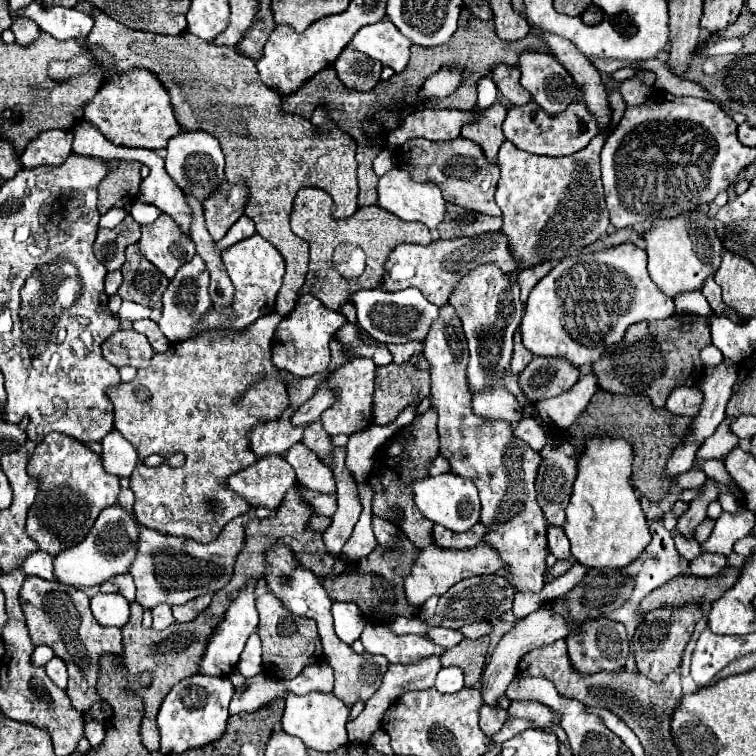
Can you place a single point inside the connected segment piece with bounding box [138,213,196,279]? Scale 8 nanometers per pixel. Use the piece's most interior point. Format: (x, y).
(163, 244)

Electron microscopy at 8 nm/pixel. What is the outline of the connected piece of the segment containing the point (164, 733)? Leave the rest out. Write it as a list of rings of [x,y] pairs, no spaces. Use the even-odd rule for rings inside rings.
[[[192,675],[174,685],[158,713],[158,727],[162,737],[160,753],[184,753],[188,749],[198,749],[212,741],[218,741],[226,733],[228,699],[232,697],[232,693],[234,685],[226,677]]]

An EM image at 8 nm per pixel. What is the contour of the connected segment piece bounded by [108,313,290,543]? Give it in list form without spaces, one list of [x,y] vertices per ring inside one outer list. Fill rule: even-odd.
[[[270,313],[242,331],[208,331],[196,335],[188,343],[174,343],[166,353],[154,353],[150,367],[138,369],[130,383],[118,383],[108,389],[108,399],[114,405],[114,429],[140,453],[140,465],[130,477],[130,489],[136,495],[134,513],[140,525],[166,535],[182,535],[198,543],[210,543],[228,521],[250,511],[250,503],[226,487],[226,479],[258,461],[250,449],[250,431],[258,423],[280,419],[290,407],[288,391],[282,381],[278,381],[270,359],[272,337],[280,319],[278,313]],[[154,453],[164,459],[174,453],[184,453],[186,461],[182,467],[170,467],[166,461],[156,467],[142,465],[142,461]]]

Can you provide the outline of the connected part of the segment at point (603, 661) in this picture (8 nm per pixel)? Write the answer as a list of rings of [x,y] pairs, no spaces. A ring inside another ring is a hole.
[[[606,617],[582,623],[582,627],[580,627],[578,633],[566,637],[566,645],[568,645],[568,655],[570,655],[572,665],[574,665],[582,675],[598,673],[598,671],[616,671],[616,669],[624,667],[626,657],[628,657],[628,653],[630,653],[624,625],[620,625],[620,623],[616,623],[616,621],[610,621],[610,619],[606,619]]]

